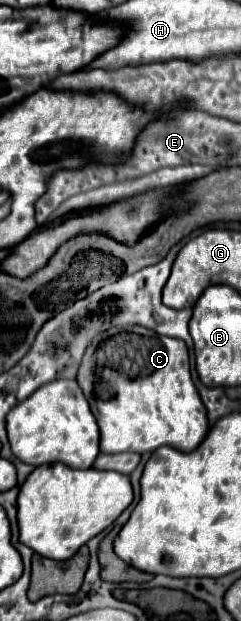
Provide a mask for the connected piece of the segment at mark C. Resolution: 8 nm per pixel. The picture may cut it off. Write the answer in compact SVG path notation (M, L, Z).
M129 324L123 332L99 340L93 354L93 362L83 362L77 372L77 382L83 386L83 394L89 400L99 424L101 452L153 452L159 446L173 446L181 452L191 452L201 444L209 430L207 410L197 394L197 388L189 374L189 352L183 340L161 336L145 326Z

